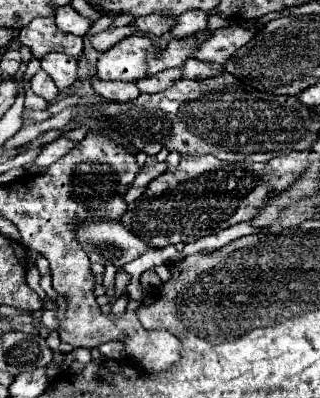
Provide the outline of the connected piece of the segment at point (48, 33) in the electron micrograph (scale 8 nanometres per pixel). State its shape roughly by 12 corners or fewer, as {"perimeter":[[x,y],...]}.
{"perimeter":[[38,17],[18,39],[36,59],[52,51],[82,53],[82,37],[62,33],[54,17]]}

